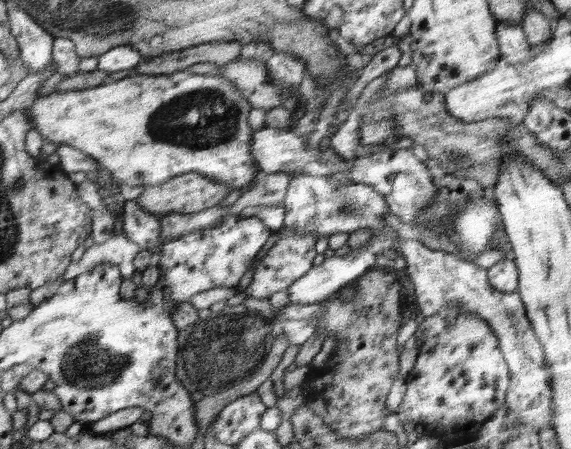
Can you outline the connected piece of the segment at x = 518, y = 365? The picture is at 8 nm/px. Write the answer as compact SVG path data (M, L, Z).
M398 239L398 247L402 255L406 258L406 267L409 275L410 283L412 283L419 306L419 312L423 313L424 317L431 317L437 315L444 307L450 303L460 303L458 307L474 313L483 321L486 321L491 329L498 337L499 349L504 355L506 362L509 364L510 372L510 389L506 394L505 404L507 405L507 417L505 417L504 425L508 430L511 430L515 423L526 427L531 425L540 430L543 425L552 425L554 422L554 403L553 392L550 384L550 371L546 364L545 351L542 342L535 335L533 324L526 314L526 306L523 303L522 296L515 290L514 292L497 291L489 281L489 274L485 269L473 264L468 260L463 260L459 255L450 254L443 250L432 250L427 248L423 242L417 239Z

